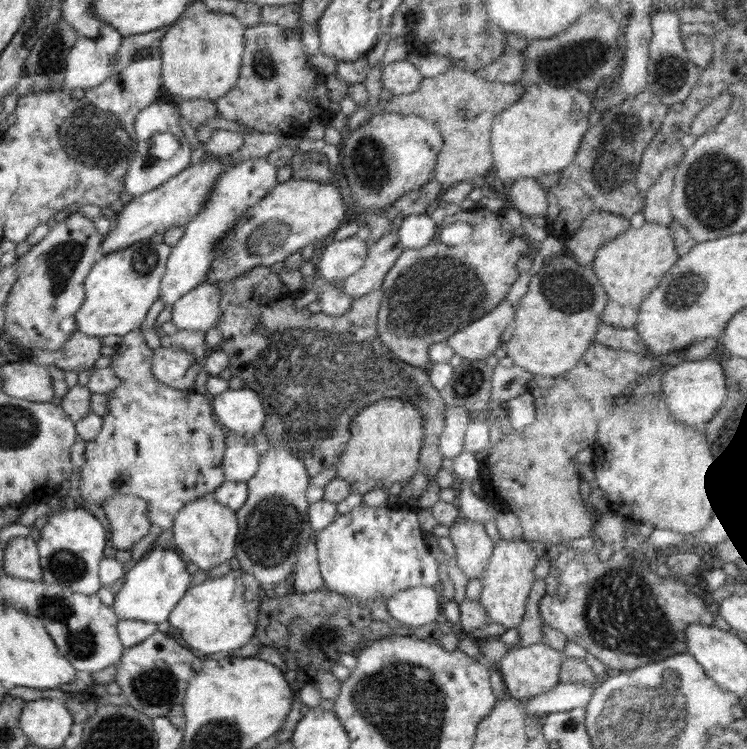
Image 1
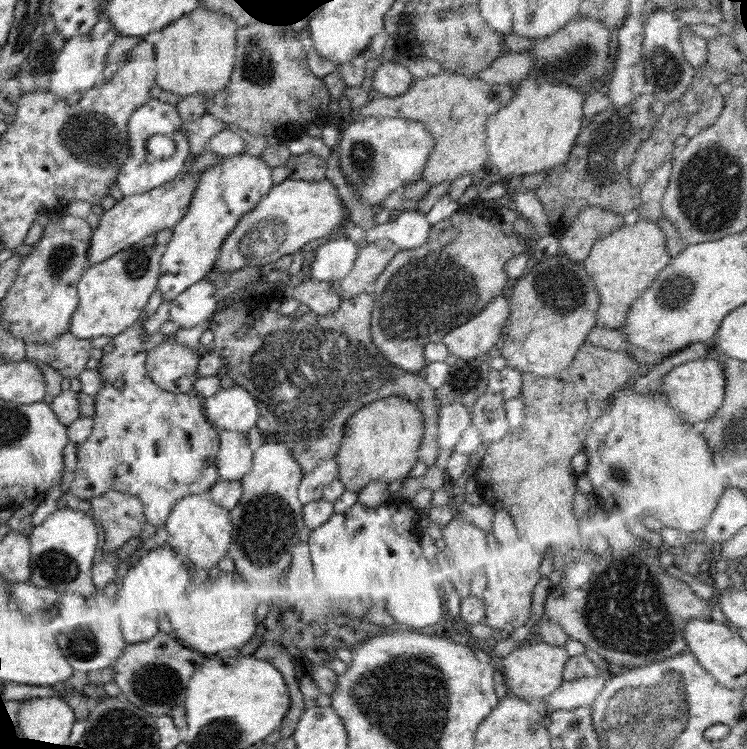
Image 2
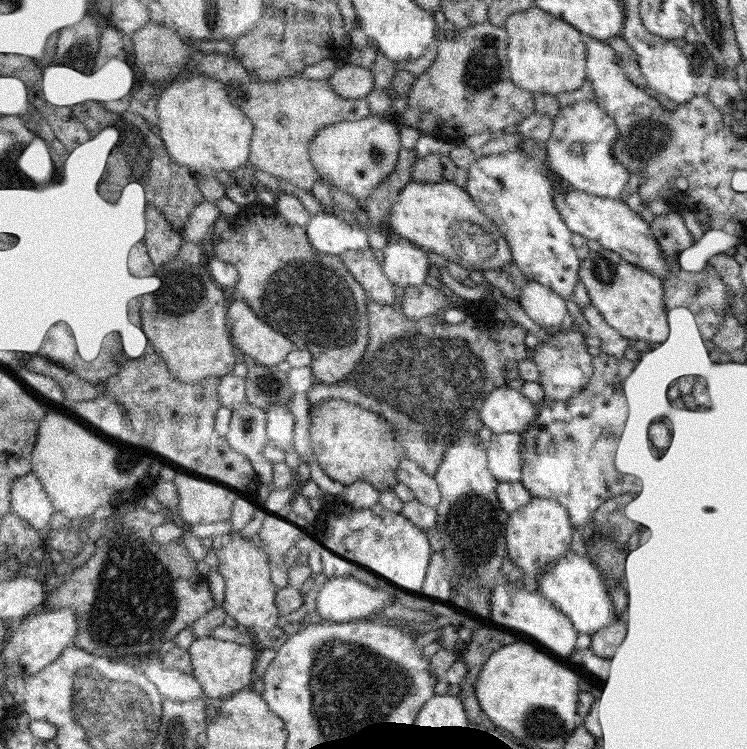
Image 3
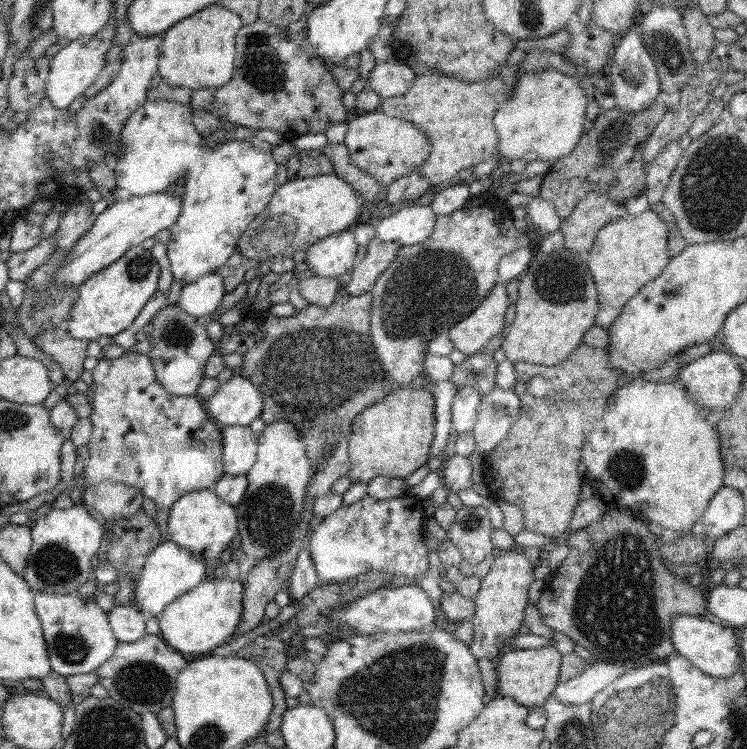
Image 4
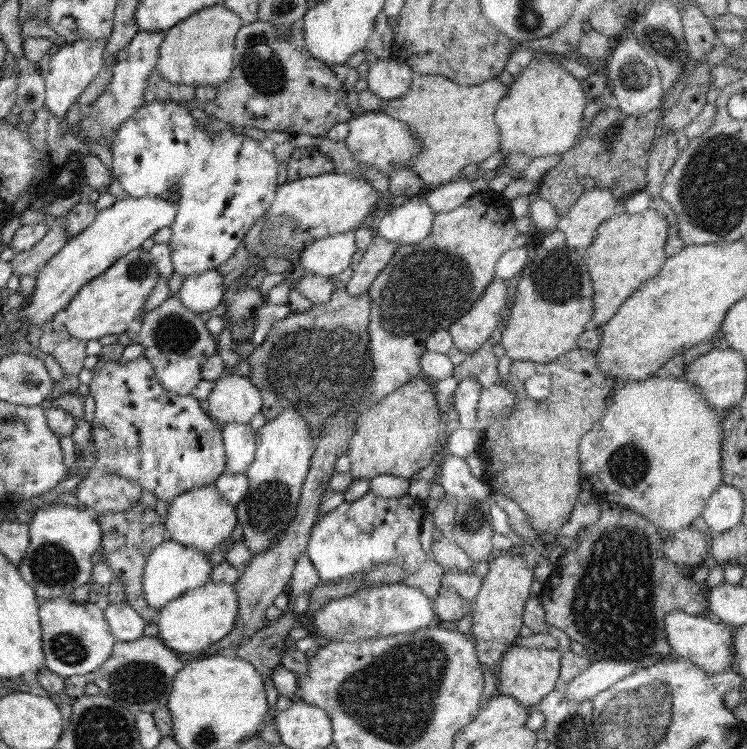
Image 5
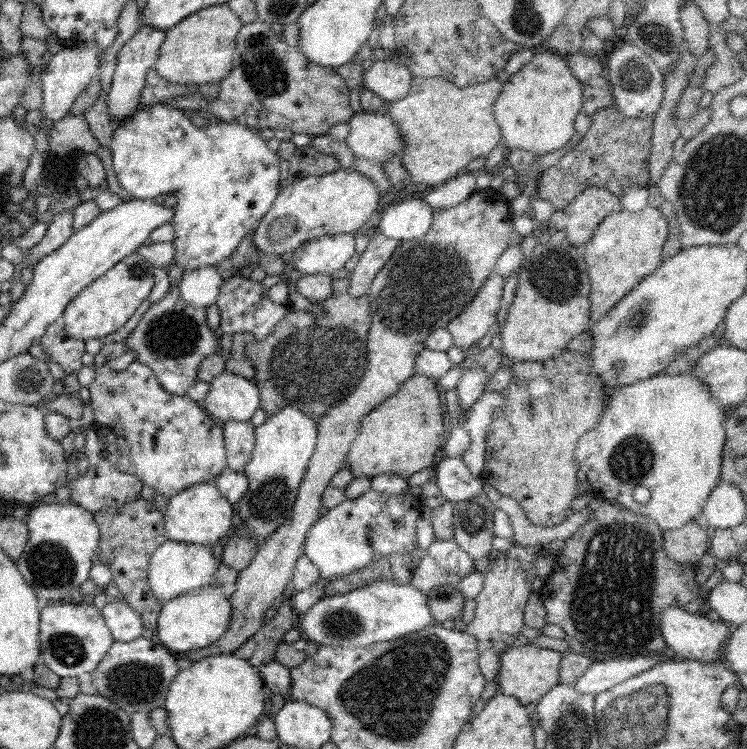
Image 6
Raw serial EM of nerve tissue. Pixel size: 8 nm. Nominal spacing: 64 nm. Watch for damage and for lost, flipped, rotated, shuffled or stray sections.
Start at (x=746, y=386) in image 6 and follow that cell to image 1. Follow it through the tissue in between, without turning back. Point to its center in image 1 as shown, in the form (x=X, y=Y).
(x=694, y=392)

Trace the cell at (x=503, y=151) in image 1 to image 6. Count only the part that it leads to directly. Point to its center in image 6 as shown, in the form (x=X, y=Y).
(x=536, y=109)

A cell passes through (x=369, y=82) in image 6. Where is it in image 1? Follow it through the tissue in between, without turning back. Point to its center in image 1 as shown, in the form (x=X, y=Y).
(x=402, y=78)

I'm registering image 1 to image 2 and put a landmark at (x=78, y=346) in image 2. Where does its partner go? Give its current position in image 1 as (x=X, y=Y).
(x=83, y=345)

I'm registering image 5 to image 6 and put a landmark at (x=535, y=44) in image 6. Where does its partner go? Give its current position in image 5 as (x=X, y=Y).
(x=535, y=44)

